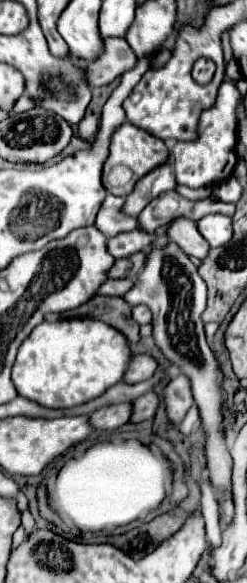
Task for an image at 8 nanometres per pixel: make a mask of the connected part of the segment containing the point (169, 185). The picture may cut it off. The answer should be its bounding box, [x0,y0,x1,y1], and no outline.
[122,164,176,216]

